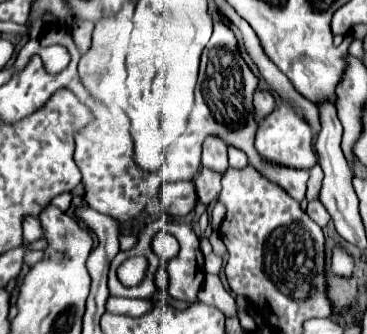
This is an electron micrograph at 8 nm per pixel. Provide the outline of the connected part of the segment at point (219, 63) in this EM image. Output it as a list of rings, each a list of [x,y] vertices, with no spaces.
[[[215,16],[213,36],[201,54],[199,80],[195,86],[195,108],[189,116],[187,130],[181,136],[181,150],[175,152],[173,156],[167,156],[163,168],[159,170],[159,176],[163,182],[191,182],[195,178],[195,174],[201,170],[203,138],[215,134],[217,138],[223,138],[225,144],[243,150],[249,158],[249,164],[253,168],[257,168],[265,178],[269,178],[271,182],[285,188],[295,200],[303,200],[309,172],[267,162],[255,150],[257,120],[255,120],[255,108],[253,108],[253,94],[257,90],[257,84],[259,84],[259,78],[253,74],[253,70],[243,60],[233,30],[229,28],[227,22],[223,22],[221,16]]]

